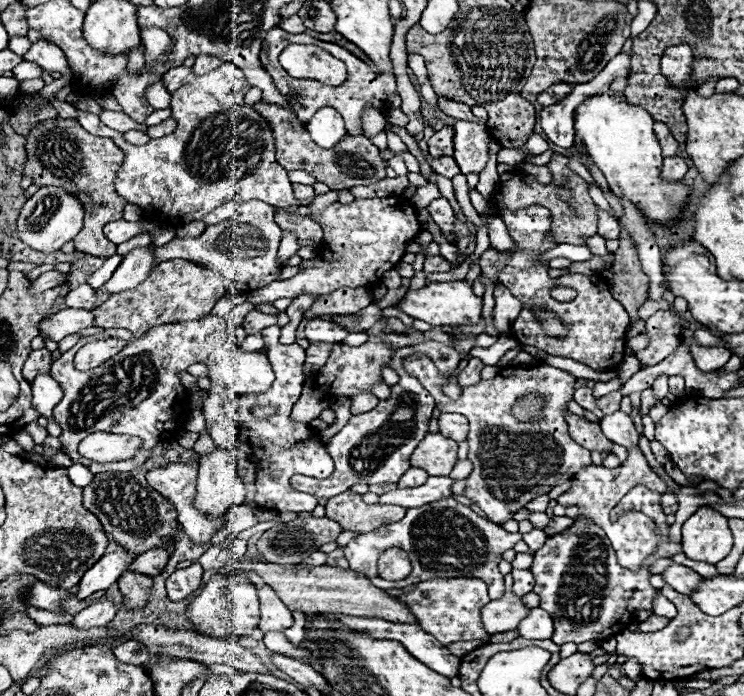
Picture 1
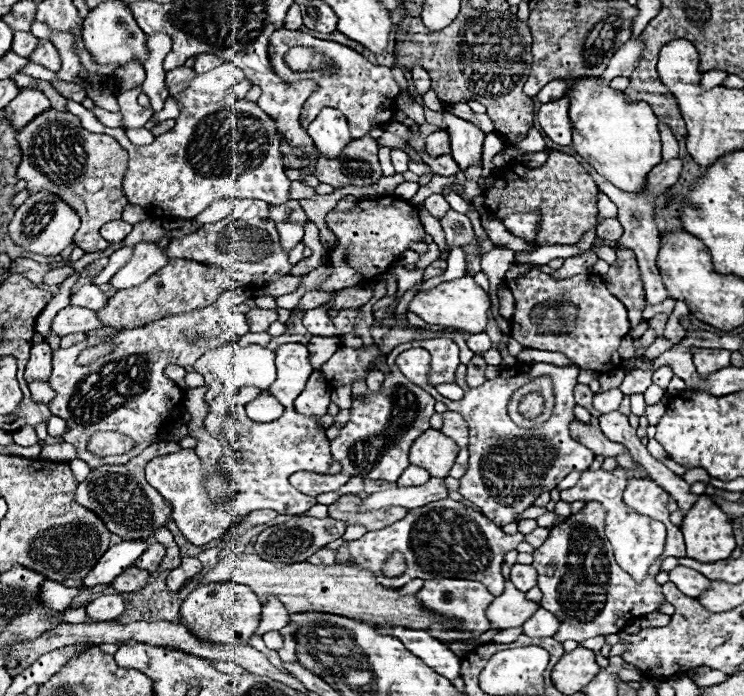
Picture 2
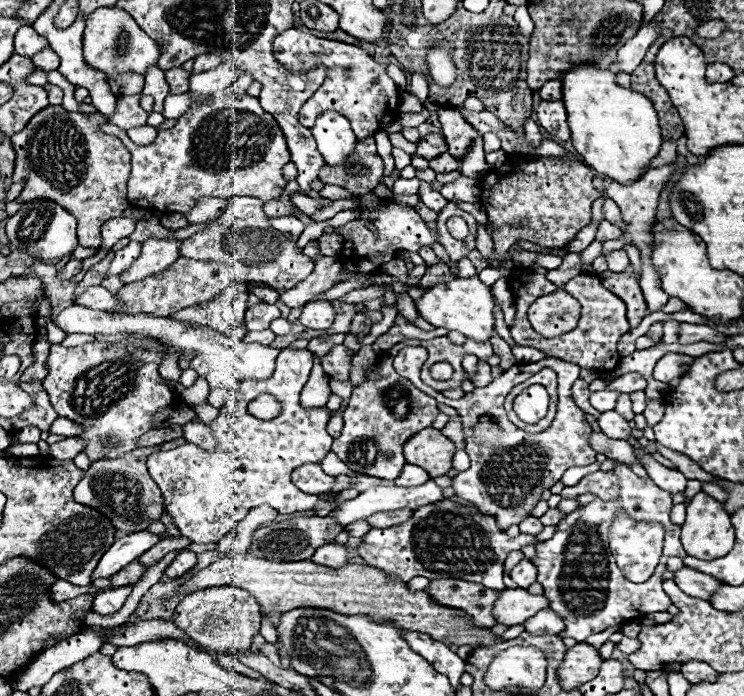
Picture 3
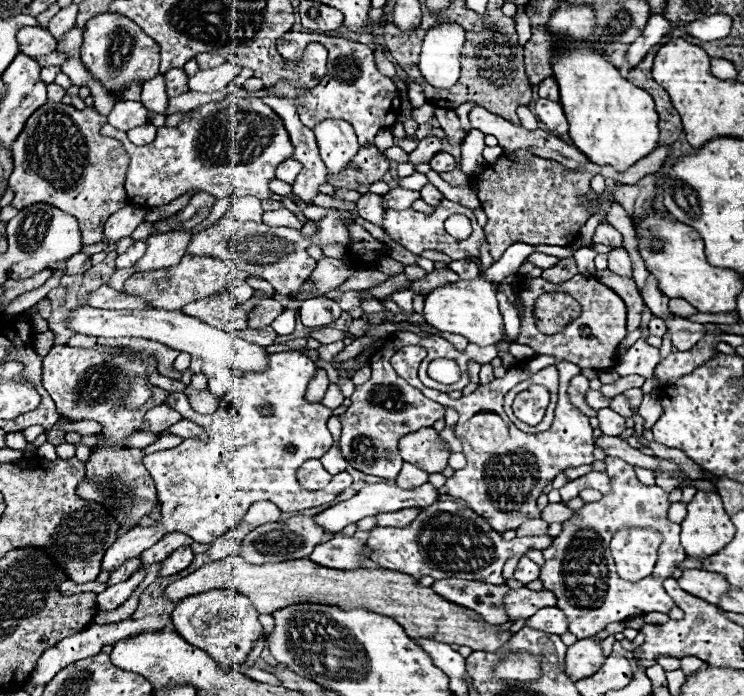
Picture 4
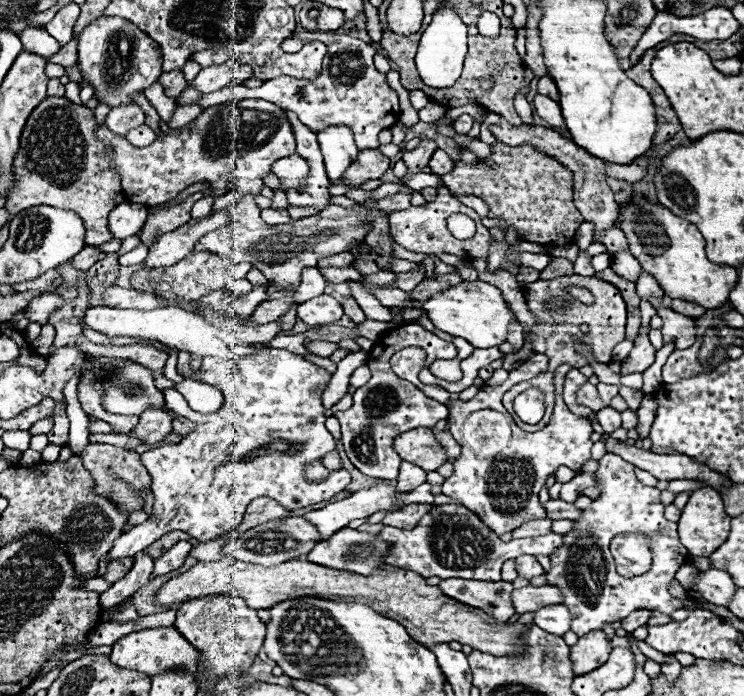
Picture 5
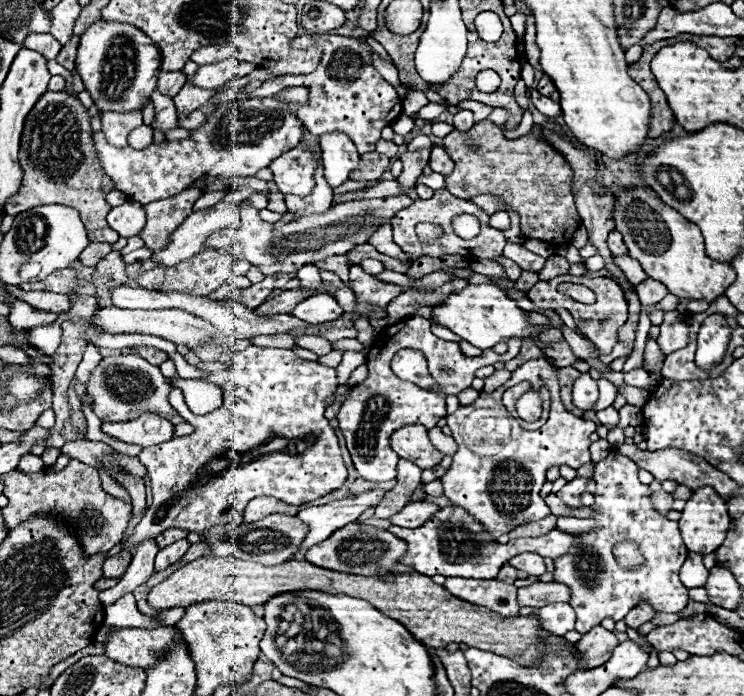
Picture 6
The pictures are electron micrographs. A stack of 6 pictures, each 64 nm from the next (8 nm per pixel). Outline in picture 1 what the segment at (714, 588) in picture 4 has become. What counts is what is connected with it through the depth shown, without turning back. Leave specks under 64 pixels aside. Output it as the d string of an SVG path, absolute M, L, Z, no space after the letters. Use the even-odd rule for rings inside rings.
M674 562L662 572L662 578L664 578L664 582L670 584L676 592L686 594L686 596L700 584L700 576L698 576L694 570L686 568L686 566L682 566L682 564L674 564Z

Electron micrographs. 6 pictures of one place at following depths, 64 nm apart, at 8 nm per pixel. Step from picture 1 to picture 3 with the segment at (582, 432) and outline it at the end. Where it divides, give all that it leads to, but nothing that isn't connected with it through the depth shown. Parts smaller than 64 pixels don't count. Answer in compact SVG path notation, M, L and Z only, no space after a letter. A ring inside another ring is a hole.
M592 432L590 434L590 446L604 454L606 458L612 458L616 462L622 462L622 464L632 464L632 462L638 462L634 452L632 452L632 446L626 442L626 440L612 440L608 436L604 436L602 432Z

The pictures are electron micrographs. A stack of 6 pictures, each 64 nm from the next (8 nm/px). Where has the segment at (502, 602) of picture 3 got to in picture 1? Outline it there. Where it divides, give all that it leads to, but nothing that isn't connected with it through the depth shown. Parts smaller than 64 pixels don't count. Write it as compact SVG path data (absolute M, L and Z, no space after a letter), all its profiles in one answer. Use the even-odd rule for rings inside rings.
M511 573L504 576L505 593L500 600L492 600L482 608L482 624L488 634L516 630L520 620L528 616L528 608L524 608L522 600L512 594L513 578Z

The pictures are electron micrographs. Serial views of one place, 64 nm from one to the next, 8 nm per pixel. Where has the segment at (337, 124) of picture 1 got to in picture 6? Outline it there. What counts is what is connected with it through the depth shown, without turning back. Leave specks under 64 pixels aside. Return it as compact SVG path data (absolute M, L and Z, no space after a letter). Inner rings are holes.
M330 132L320 136L324 176L332 188L348 180L348 174L358 166L360 154L354 148L354 142L344 132Z

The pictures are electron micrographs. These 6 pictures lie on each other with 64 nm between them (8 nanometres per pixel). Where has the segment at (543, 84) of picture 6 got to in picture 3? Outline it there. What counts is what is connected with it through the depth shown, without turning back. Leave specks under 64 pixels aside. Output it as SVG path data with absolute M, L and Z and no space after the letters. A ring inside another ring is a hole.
M548 80L540 88L538 94L542 100L562 100L562 82L560 80Z

